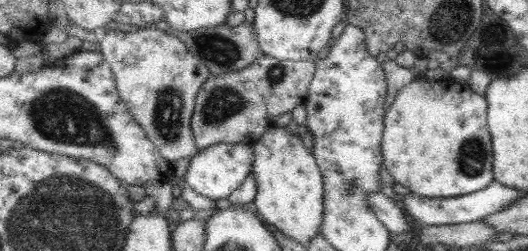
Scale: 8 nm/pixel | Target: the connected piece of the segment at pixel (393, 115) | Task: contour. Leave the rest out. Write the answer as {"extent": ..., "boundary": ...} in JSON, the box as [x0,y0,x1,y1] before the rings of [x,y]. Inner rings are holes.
{"extent":[382,77,493,198],"boundary":[[[417,77],[403,87],[386,109],[382,141],[384,165],[396,183],[423,197],[448,198],[466,196],[491,185],[493,179],[493,145],[487,126],[487,99],[475,93],[467,83],[452,80],[428,81]]]}

